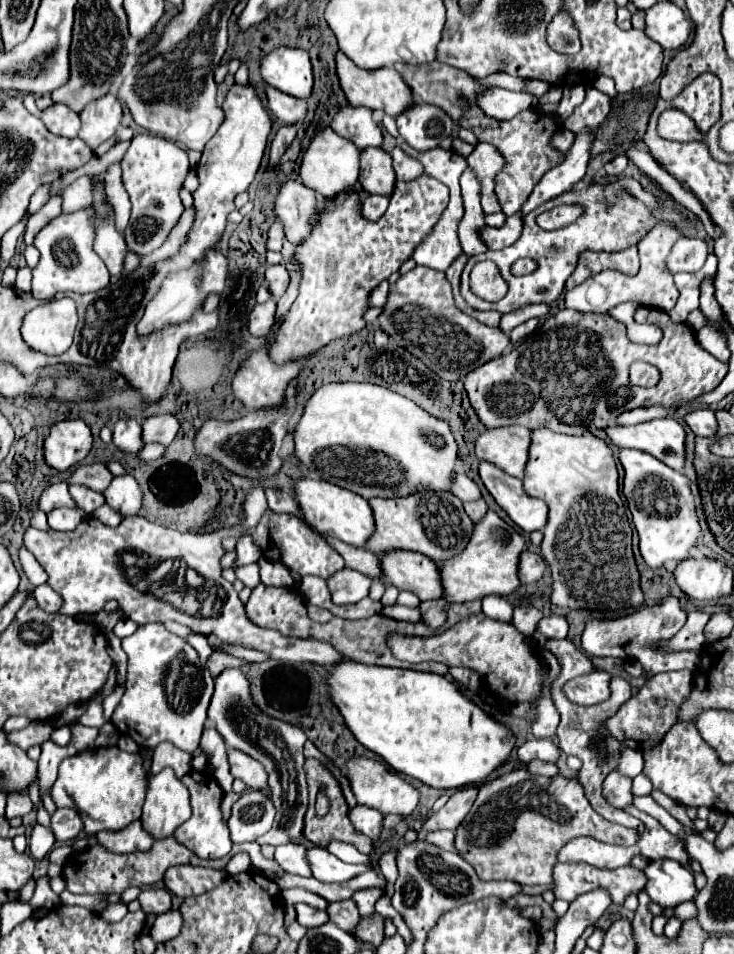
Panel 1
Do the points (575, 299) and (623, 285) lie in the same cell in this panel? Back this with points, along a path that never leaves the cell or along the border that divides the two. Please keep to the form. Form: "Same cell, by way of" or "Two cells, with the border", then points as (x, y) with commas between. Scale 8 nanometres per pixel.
Same cell, by way of (586, 307), (600, 307)

